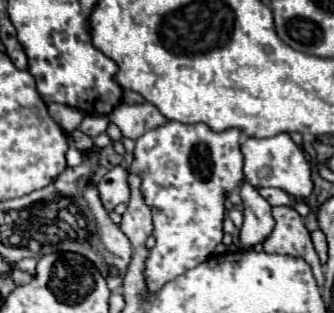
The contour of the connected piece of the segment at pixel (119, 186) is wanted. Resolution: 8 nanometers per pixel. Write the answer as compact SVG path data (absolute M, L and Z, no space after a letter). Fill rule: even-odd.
M122 165L112 167L98 183L100 199L108 211L112 211L120 203L128 203L130 187L128 187L128 169Z

